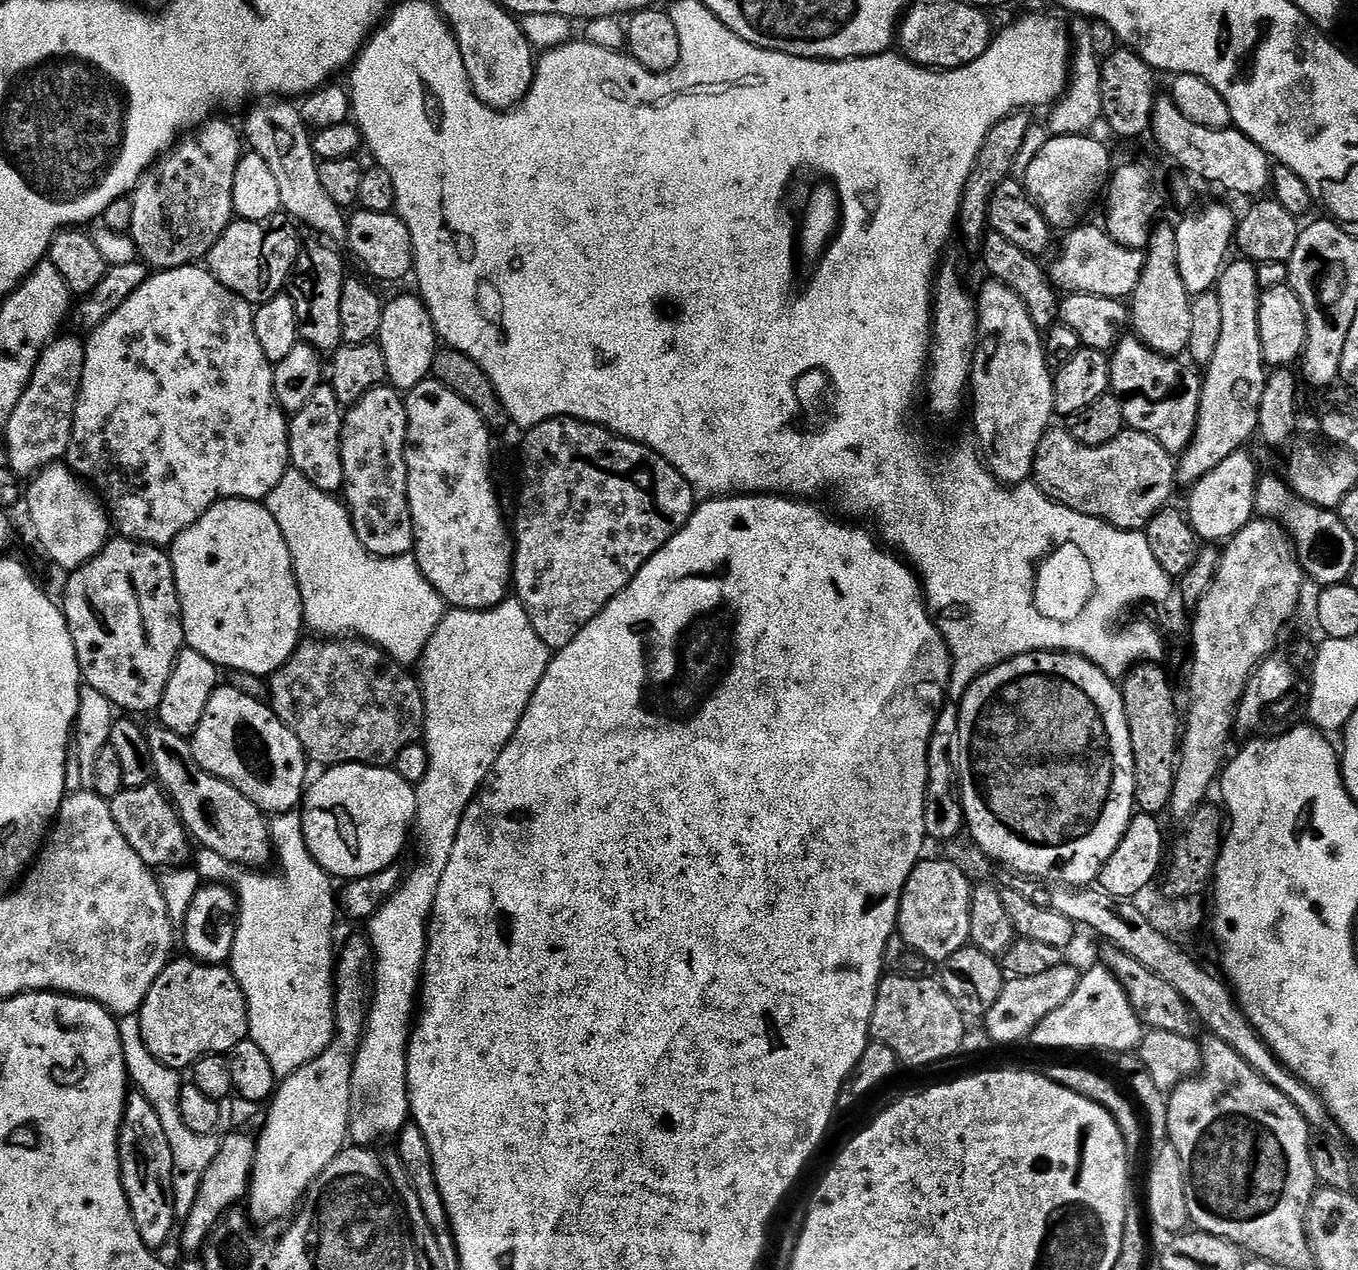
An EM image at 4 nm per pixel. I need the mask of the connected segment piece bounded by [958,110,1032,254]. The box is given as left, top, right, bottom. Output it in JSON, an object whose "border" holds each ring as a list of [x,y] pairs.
{"border":[[[1026,110],[1012,112],[1002,122],[992,127],[990,134],[986,136],[982,149],[979,151],[975,162],[975,168],[967,179],[966,188],[963,191],[963,198],[960,199],[960,214],[958,217],[958,232],[962,234],[962,242],[965,248],[977,253],[983,244],[983,235],[987,229],[989,200],[994,190],[1002,181],[1009,179],[1010,170],[1018,149],[1026,135],[1026,130],[1032,125],[1031,113]]]}

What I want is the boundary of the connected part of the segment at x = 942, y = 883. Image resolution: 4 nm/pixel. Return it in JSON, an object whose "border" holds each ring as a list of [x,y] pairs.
{"border":[[[921,859],[916,869],[910,874],[910,878],[904,887],[904,893],[900,899],[900,913],[896,919],[898,934],[918,954],[931,960],[934,956],[958,954],[958,950],[969,947],[970,944],[970,906],[972,905],[973,881],[968,881],[968,876],[956,864],[948,860]]]}

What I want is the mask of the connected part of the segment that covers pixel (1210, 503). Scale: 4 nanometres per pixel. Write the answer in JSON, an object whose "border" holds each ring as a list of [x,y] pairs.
{"border":[[[1241,450],[1230,454],[1226,462],[1218,462],[1218,466],[1210,470],[1210,474],[1206,474],[1199,482],[1187,489],[1186,515],[1201,541],[1227,542],[1238,534],[1238,530],[1245,528],[1254,519],[1257,479],[1255,458],[1248,453],[1248,450]]]}

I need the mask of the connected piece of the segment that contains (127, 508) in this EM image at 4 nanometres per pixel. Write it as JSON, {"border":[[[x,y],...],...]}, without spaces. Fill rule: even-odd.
{"border":[[[207,267],[165,268],[149,275],[148,280],[138,286],[113,313],[91,329],[89,336],[92,337],[84,344],[84,364],[80,367],[80,383],[76,394],[76,409],[72,411],[72,437],[68,443],[66,463],[81,481],[91,485],[110,517],[111,527],[115,531],[117,528],[120,531],[117,533],[123,539],[167,549],[176,541],[178,534],[187,530],[211,504],[219,500],[267,501],[274,486],[278,486],[284,473],[289,471],[289,417],[276,401],[272,390],[273,365],[268,363],[266,354],[262,354],[262,346],[258,346],[253,315],[253,305],[218,283]]]}

